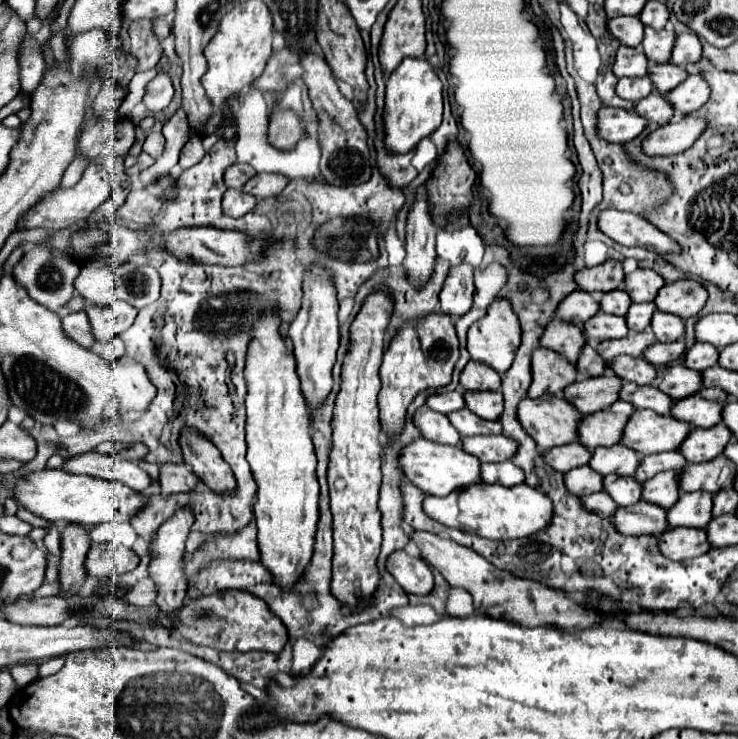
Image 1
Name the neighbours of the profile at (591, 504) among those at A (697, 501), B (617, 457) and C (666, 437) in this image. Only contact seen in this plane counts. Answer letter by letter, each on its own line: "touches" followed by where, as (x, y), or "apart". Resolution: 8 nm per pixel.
A: apart
B: apart
C: apart

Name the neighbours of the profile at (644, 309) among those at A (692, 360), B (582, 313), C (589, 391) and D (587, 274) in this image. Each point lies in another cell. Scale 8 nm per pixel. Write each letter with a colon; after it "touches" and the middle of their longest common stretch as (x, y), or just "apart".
A: apart
B: apart
C: apart
D: apart

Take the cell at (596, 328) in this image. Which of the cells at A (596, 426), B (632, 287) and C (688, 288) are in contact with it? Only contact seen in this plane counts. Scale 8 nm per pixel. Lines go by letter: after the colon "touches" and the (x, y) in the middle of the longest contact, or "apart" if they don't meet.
A: apart
B: apart
C: apart

